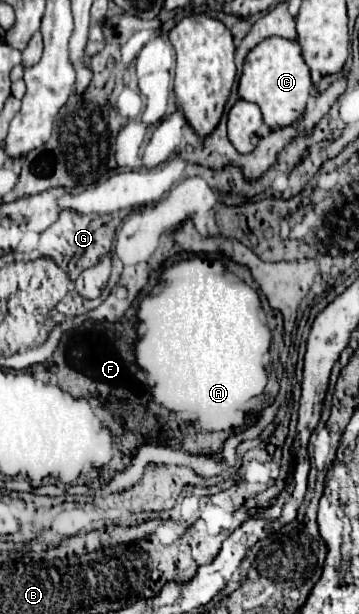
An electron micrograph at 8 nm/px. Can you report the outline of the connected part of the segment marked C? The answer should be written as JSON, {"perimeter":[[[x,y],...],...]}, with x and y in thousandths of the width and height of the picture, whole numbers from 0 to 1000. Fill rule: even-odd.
{"perimeter":[[[744,62],[688,88],[677,124],[666,130],[666,156],[688,166],[721,169],[733,182],[733,195],[749,208],[805,205],[838,192],[855,176],[855,163],[872,143],[866,114],[844,98],[833,68],[811,68],[794,62]]]}

